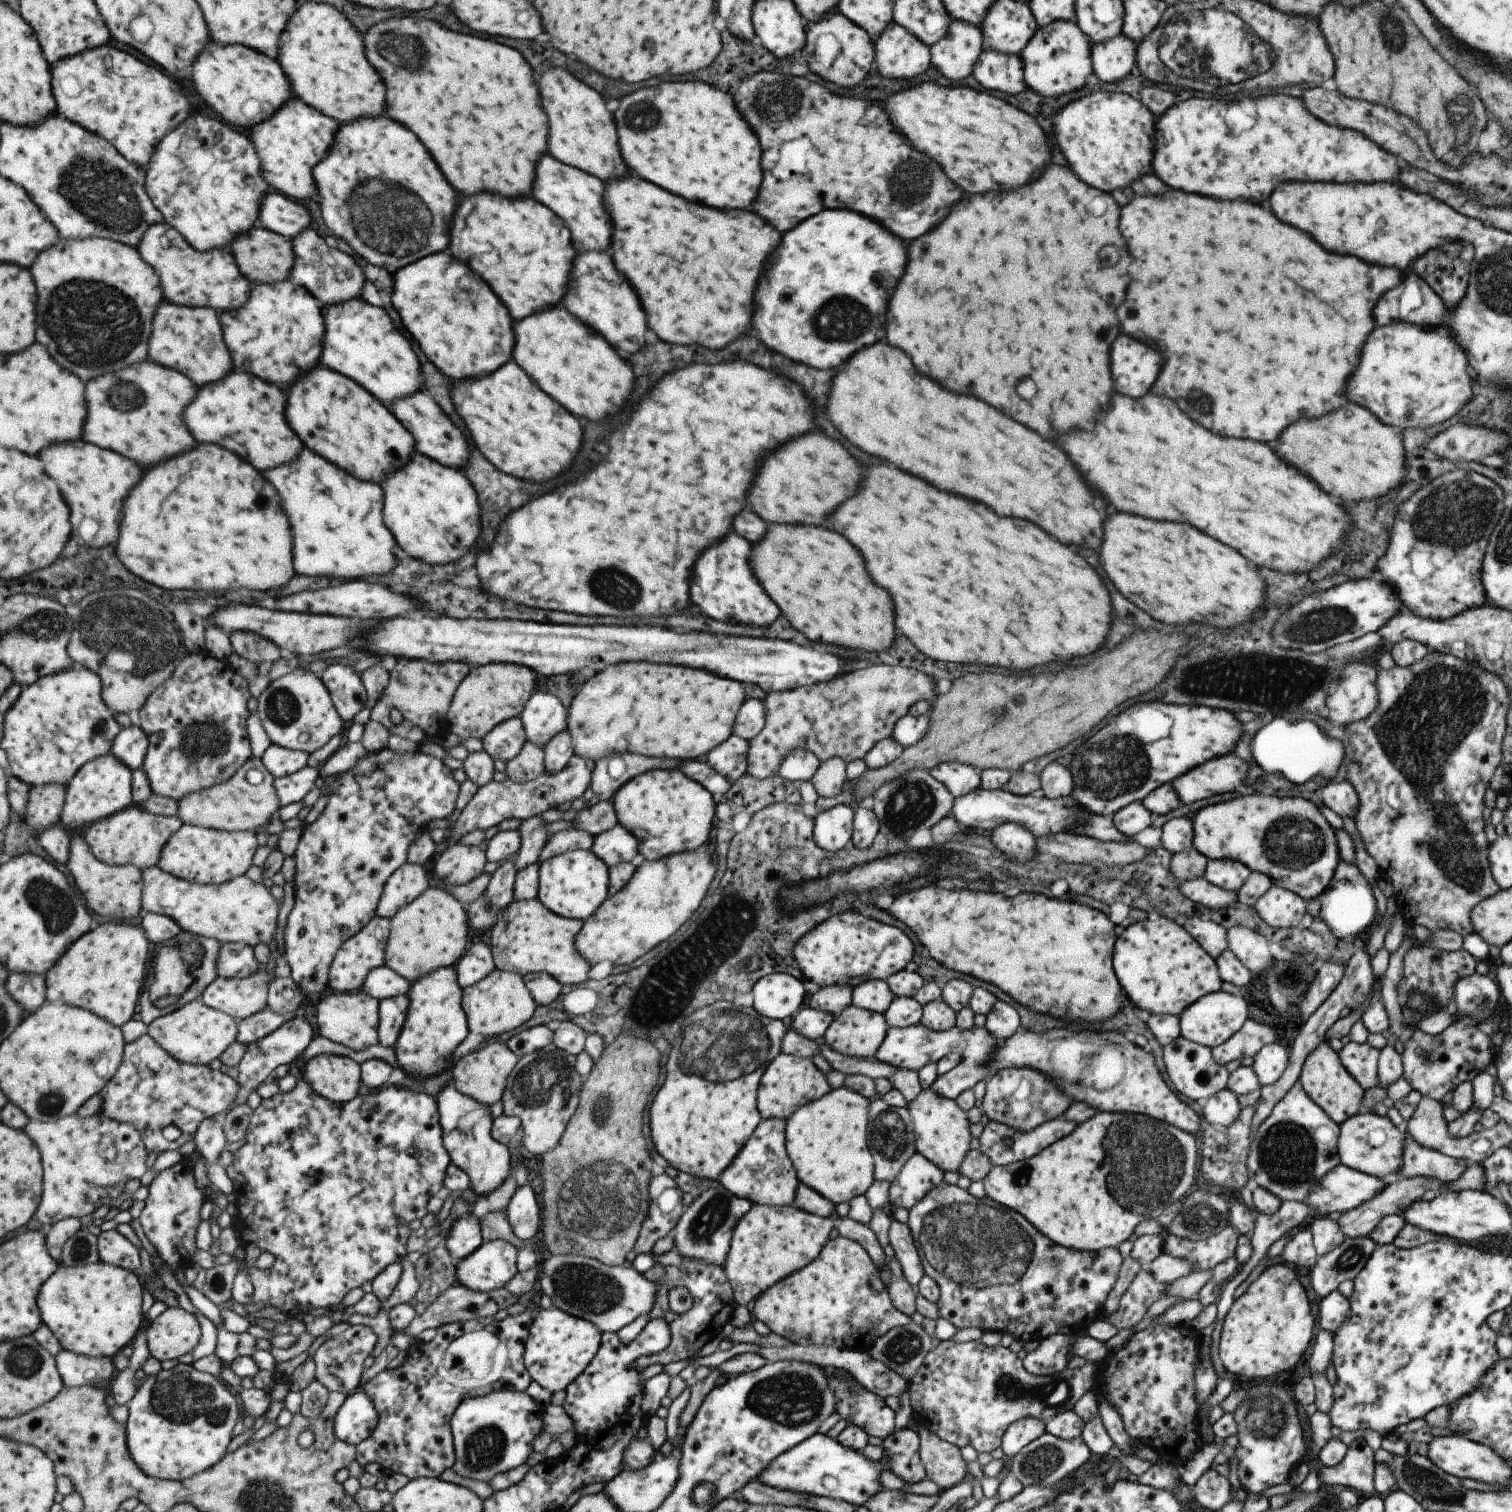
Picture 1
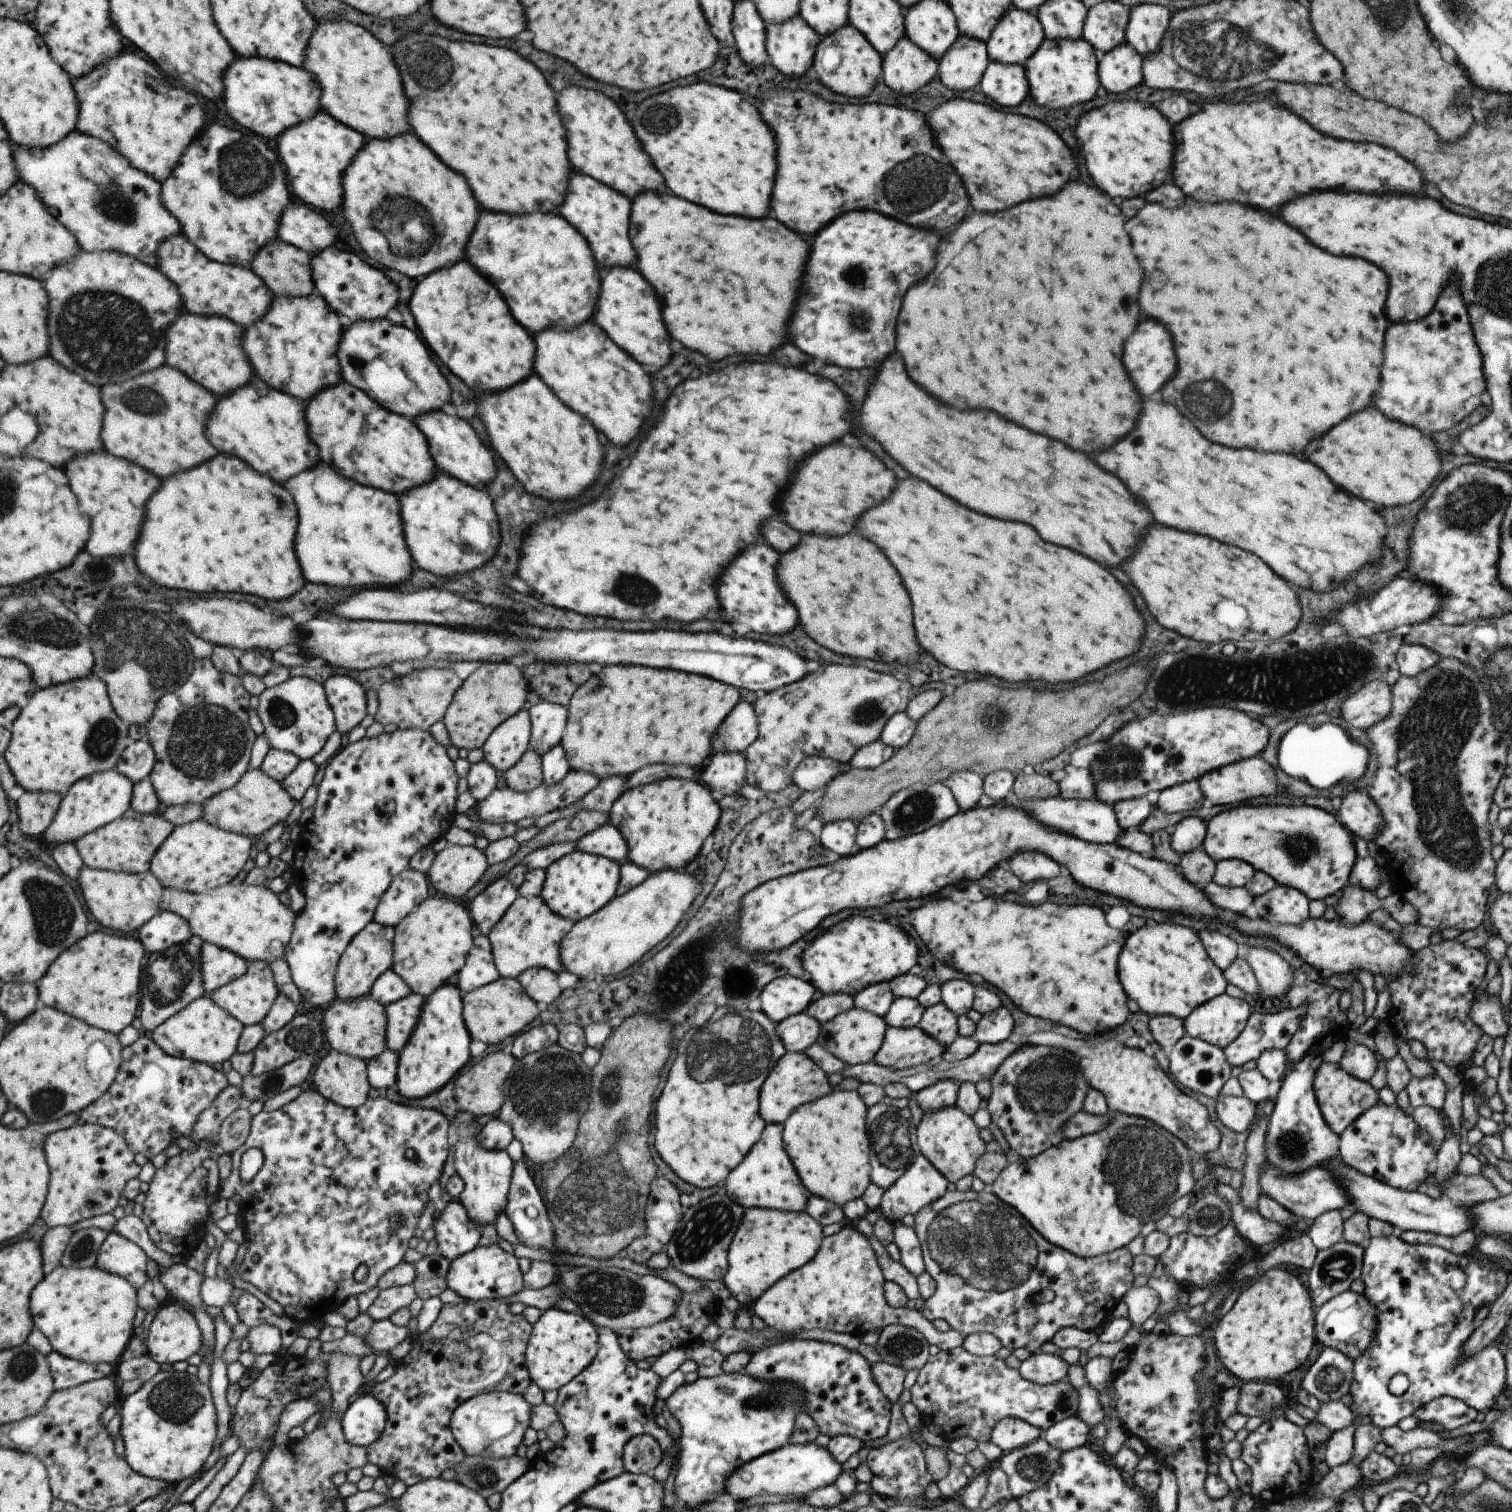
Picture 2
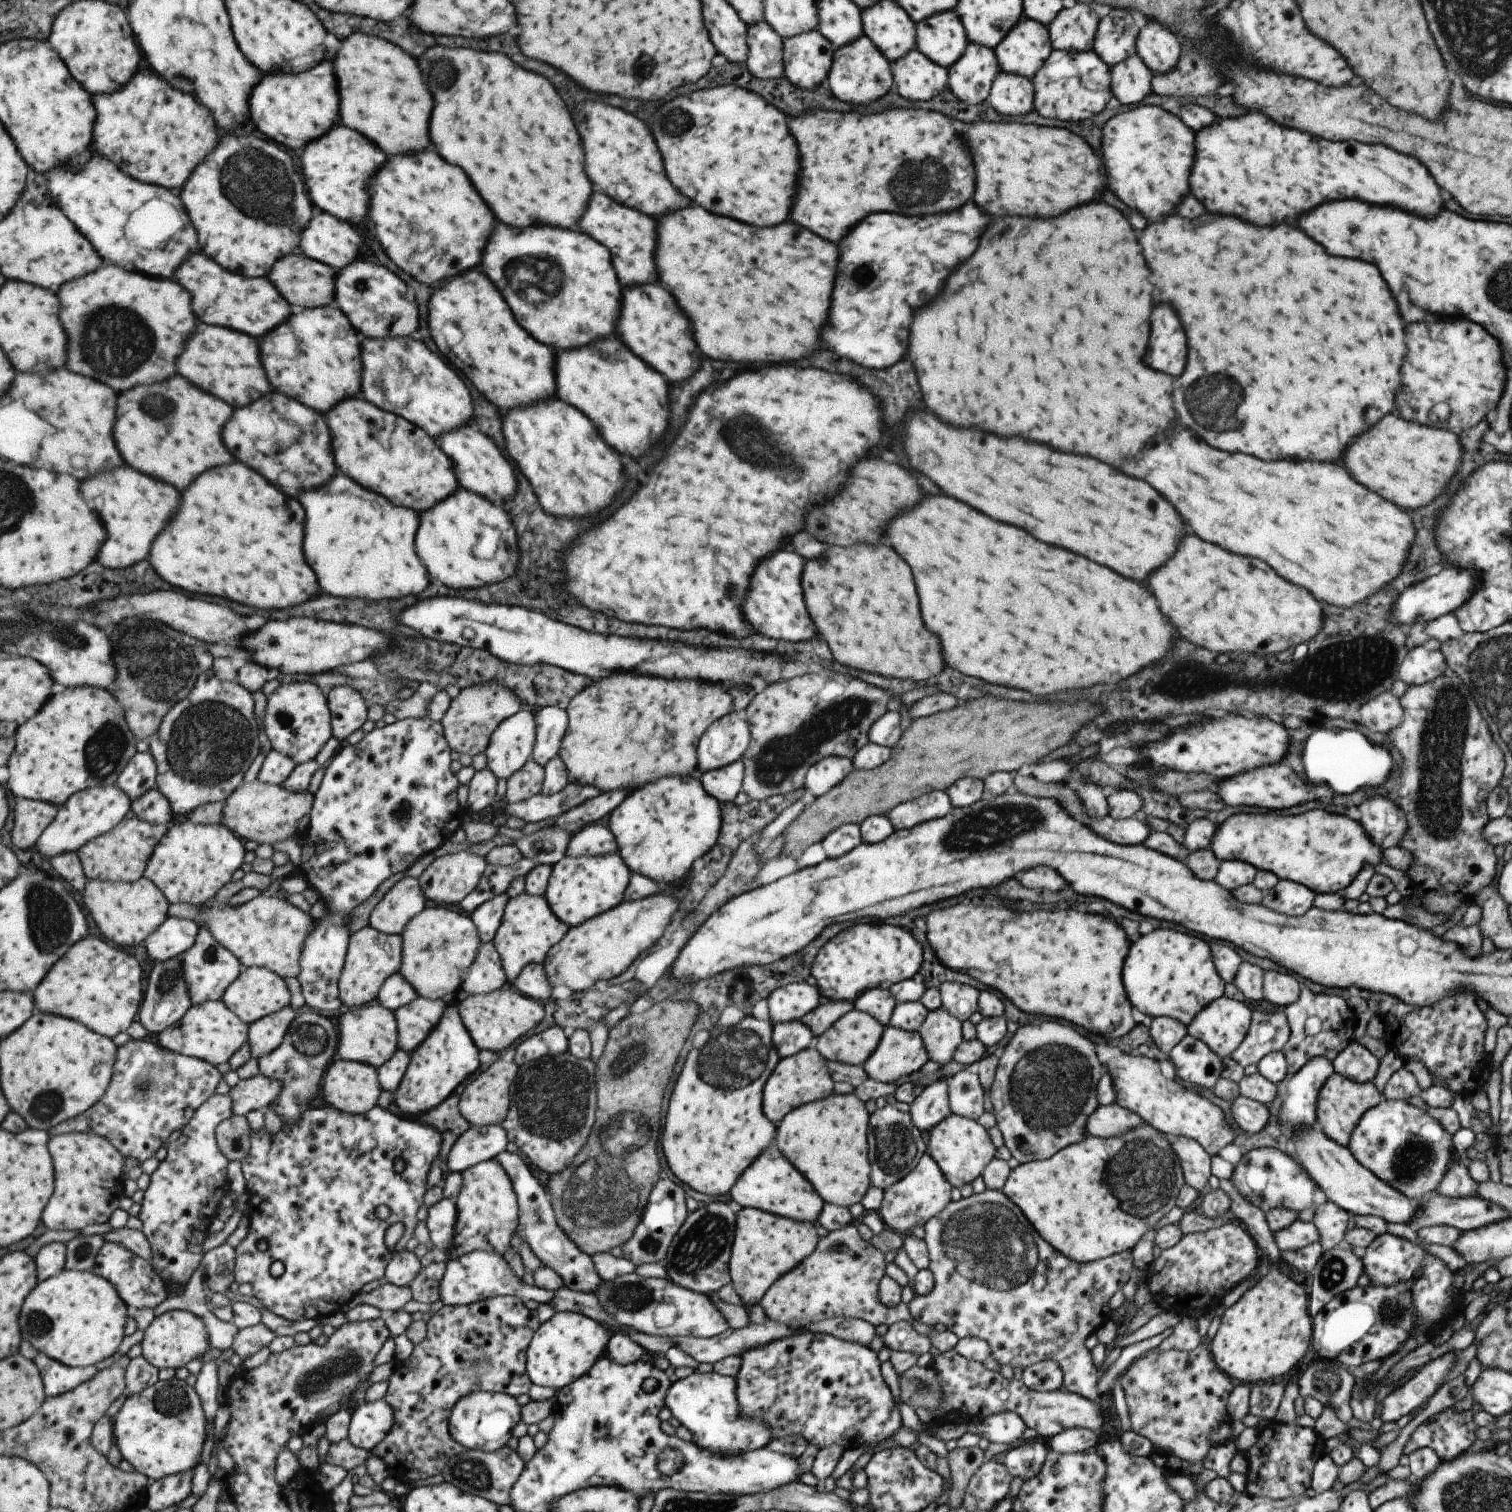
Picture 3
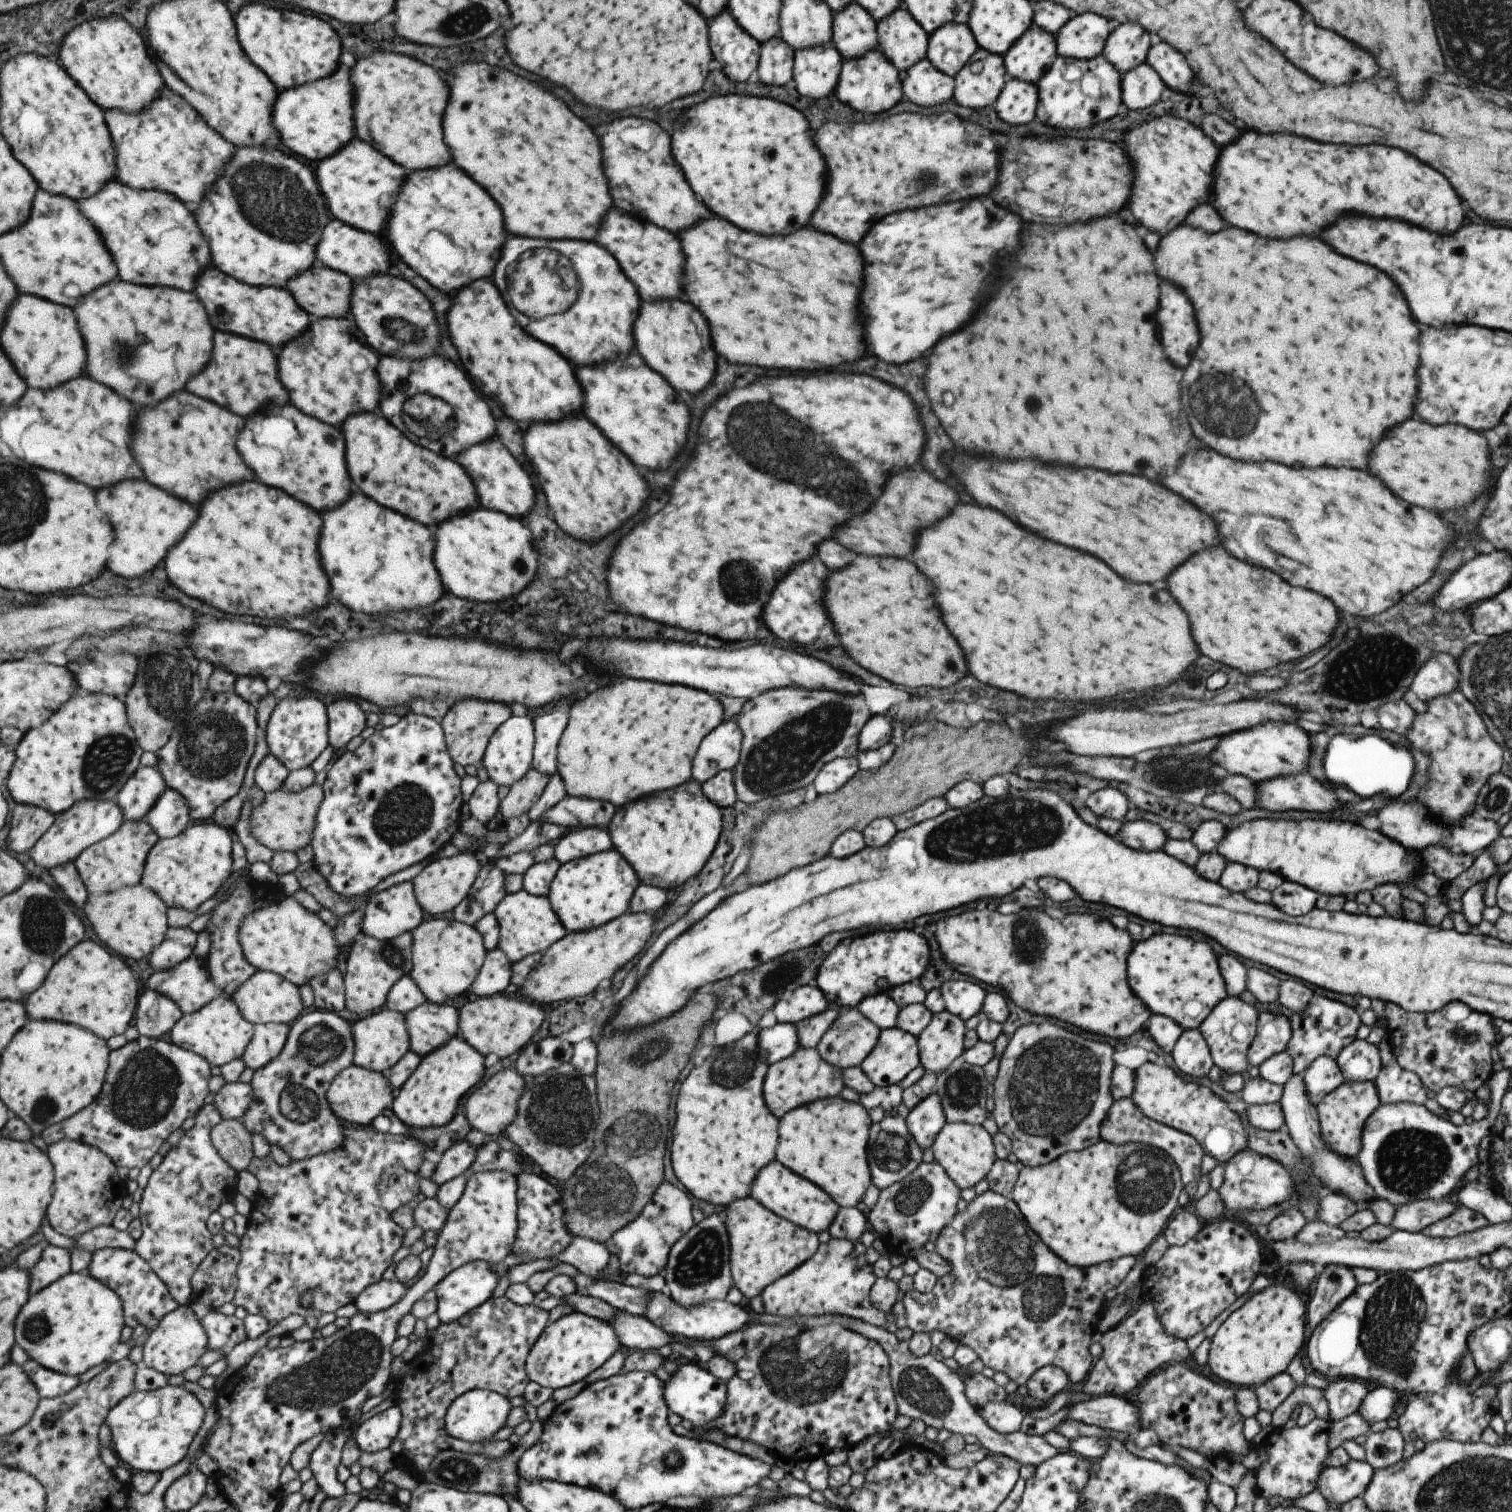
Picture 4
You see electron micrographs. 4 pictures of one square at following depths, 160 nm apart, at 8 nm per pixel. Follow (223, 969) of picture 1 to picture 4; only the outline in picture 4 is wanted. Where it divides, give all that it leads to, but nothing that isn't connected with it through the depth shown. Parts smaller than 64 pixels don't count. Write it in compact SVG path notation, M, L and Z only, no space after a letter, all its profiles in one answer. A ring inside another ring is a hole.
M208 956L186 958L175 968L153 972L146 988L175 1000L184 1014L194 1014L223 995L208 970Z

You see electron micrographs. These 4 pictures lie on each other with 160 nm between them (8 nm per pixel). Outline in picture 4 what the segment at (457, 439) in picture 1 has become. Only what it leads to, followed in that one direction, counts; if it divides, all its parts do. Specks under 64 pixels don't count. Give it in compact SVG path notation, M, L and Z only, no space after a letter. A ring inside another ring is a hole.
M495 438L470 446L463 453L459 453L455 461L471 476L479 498L479 506L513 516L523 516L533 508L535 492L529 476L523 472L523 468L517 464L511 453L495 442Z

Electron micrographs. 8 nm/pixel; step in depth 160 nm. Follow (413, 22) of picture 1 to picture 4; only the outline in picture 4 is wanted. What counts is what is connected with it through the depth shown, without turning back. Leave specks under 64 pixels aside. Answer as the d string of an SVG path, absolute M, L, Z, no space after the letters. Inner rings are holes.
M483 62L453 68L451 82L453 102L445 114L445 140L453 150L453 164L473 174L501 202L509 234L593 240L599 220L611 208L611 196L591 128L549 92Z

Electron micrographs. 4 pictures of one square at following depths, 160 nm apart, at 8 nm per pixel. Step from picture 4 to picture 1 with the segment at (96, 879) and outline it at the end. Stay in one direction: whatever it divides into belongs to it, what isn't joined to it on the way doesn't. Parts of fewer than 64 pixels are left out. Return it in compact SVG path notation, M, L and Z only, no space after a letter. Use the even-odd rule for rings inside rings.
M134 804L105 818L104 821L93 823L86 829L84 838L93 854L102 862L115 865L131 864L144 872L149 866L159 865L165 846L183 826L184 823L177 816L152 814L151 811Z

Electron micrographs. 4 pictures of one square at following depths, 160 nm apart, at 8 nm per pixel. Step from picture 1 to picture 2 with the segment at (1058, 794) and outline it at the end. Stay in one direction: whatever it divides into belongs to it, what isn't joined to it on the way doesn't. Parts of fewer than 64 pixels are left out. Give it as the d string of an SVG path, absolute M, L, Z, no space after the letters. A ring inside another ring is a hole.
M1065 766L1065 776L1057 782L1061 799L1092 800L1096 799L1093 790L1093 778L1087 768Z

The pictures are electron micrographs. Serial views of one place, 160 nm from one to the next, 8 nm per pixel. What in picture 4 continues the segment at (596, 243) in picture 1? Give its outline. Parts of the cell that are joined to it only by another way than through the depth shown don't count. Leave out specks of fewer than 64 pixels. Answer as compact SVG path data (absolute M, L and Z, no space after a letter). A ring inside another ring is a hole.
M611 210L601 222L595 242L601 242L599 246L603 246L605 250L609 250L609 254L613 254L623 274L637 286L641 300L653 302L659 298L679 296L681 270L683 270L683 266L679 264L683 264L685 256L679 248L679 240L671 232L657 228L653 224L647 224L647 222L637 224L635 218L623 214L621 210Z

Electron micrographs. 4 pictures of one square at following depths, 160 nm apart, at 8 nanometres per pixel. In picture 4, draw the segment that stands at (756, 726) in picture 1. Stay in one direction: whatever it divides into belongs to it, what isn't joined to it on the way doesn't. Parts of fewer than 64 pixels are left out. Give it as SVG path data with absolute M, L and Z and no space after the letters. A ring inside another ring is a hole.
M732 720L721 722L711 730L701 744L691 766L691 780L700 786L717 772L732 770L737 764L741 748L741 730Z

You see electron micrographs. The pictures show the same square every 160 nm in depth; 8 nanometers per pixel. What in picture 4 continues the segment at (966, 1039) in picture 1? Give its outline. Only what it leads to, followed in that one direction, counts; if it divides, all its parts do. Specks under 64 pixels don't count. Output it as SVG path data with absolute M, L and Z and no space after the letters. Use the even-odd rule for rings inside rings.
M892 1027L882 1029L873 1050L858 1067L874 1087L899 1083L919 1063L917 1038ZM934 1093L929 1094L927 1098L911 1108L904 1120L909 1134L921 1151L931 1147L937 1132L946 1124L939 1096Z

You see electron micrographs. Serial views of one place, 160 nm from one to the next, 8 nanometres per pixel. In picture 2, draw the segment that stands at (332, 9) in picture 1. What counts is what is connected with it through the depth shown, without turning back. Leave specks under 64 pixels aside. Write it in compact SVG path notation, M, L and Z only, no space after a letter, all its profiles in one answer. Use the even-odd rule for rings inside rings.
M349 21L321 23L318 28L311 38L309 56L303 67L318 78L325 90L323 108L339 122L371 138L395 138L409 132L411 100L405 96L403 78L393 52L369 30Z

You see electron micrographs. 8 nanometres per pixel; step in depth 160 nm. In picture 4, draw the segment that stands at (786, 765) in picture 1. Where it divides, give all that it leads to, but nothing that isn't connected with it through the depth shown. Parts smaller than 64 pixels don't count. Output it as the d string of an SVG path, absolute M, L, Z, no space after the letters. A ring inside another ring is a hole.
M838 757L827 762L812 781L813 789L817 795L827 795L838 790L847 783L847 780L858 772L855 757Z

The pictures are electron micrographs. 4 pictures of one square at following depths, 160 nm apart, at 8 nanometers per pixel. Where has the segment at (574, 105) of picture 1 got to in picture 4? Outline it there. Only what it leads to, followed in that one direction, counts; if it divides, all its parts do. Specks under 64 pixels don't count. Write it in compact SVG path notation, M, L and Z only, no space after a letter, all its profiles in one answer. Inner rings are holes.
M619 118L609 124L601 124L595 132L601 140L603 172L609 184L609 194L613 196L613 204L619 210L645 218L647 222L653 222L655 226L665 228L673 234L685 230L697 220L711 218L709 210L695 198L695 194L687 186L681 170L673 164L669 152L669 134L657 124L649 120L643 122L639 118ZM637 138L645 138L649 148L641 150L641 146L637 146Z

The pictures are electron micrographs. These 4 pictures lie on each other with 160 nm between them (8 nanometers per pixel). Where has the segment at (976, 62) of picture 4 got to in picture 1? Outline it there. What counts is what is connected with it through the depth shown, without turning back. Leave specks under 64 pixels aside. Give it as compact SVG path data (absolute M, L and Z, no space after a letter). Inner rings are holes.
M951 18L947 32L929 47L930 64L949 80L963 80L981 54L982 34L972 24Z

